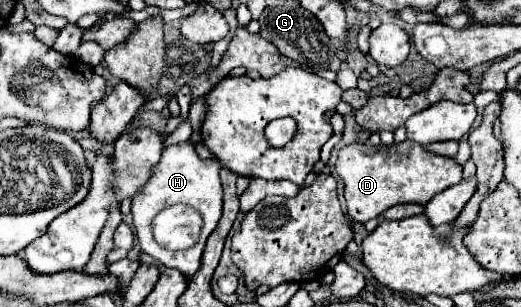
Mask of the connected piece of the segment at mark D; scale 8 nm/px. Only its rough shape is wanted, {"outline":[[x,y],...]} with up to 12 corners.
{"outline":[[410,139],[344,145],[336,171],[358,223],[426,205],[460,165]]}

